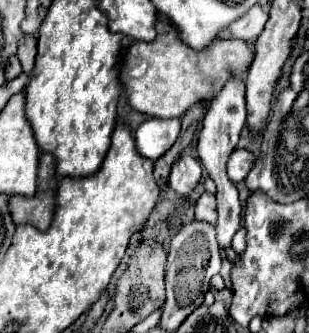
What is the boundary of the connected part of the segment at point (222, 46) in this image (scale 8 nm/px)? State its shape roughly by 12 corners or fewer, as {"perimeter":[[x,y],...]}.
{"perimeter":[[166,17],[130,45],[128,103],[182,119],[248,73],[252,45],[216,39],[198,53]]}

